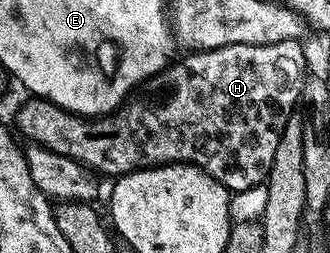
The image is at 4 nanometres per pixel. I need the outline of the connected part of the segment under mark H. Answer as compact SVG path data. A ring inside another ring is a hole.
M290 39L289 41L277 41L277 45L225 45L221 49L197 51L188 54L186 56L188 59L183 59L180 63L172 62L164 67L163 70L158 71L152 79L142 84L118 111L110 115L100 115L98 117L74 115L72 111L61 109L47 99L31 97L28 98L28 103L19 111L20 132L18 131L18 134L20 136L23 134L25 138L31 139L27 141L30 141L36 147L44 147L53 153L61 153L65 157L76 159L78 163L91 168L92 171L100 176L111 175L110 177L118 177L127 175L130 171L143 171L147 167L157 167L165 163L191 163L202 171L208 171L213 178L221 181L221 185L225 185L228 191L232 193L245 191L251 186L257 186L266 180L267 174L271 171L271 166L273 165L273 157L277 153L277 141L281 141L281 133L285 129L289 117L296 110L295 102L298 104L303 98L303 84L305 76L308 74L308 72L306 73L307 59L303 56L303 45L300 40Z

